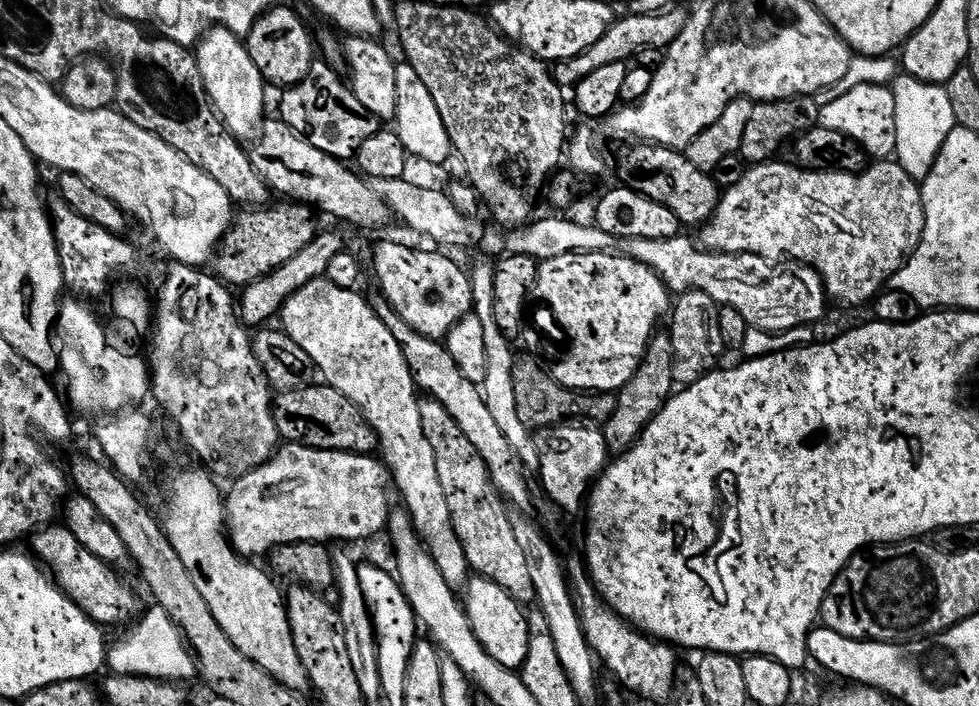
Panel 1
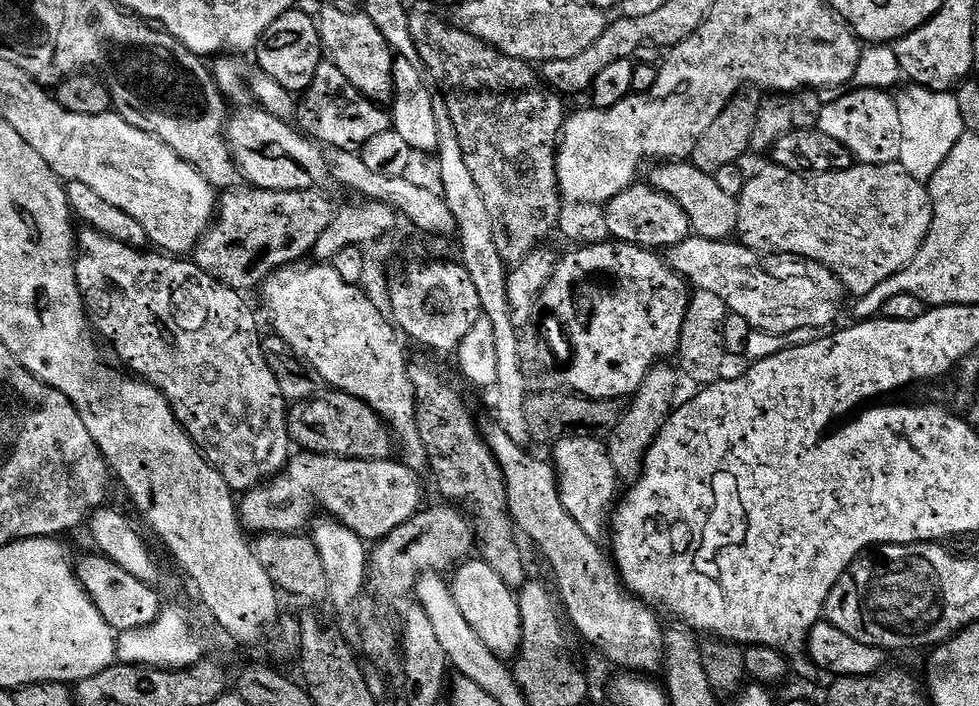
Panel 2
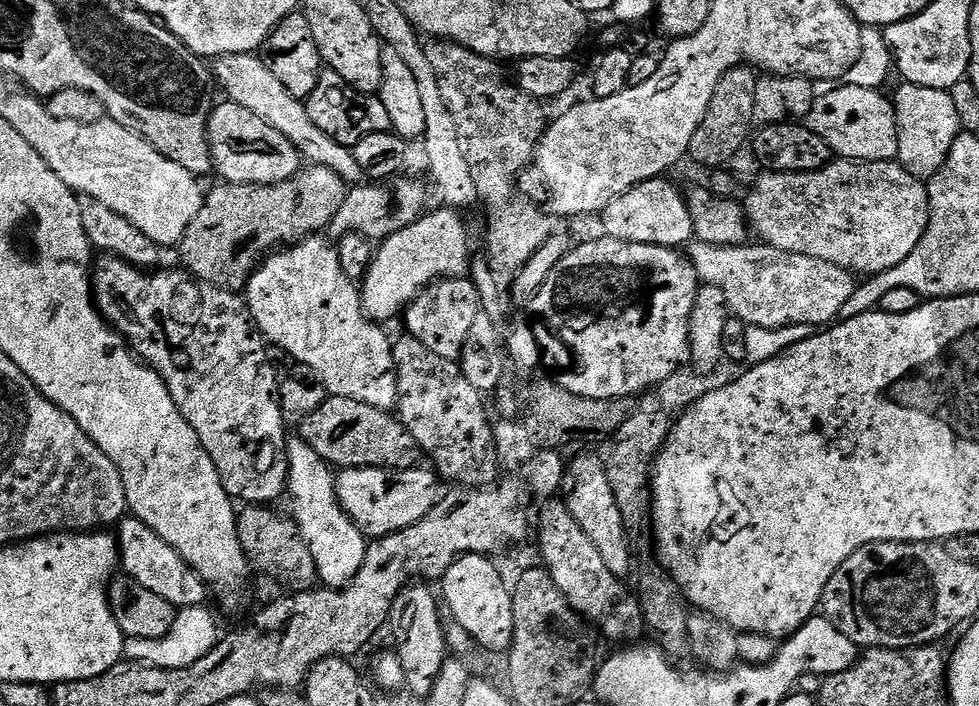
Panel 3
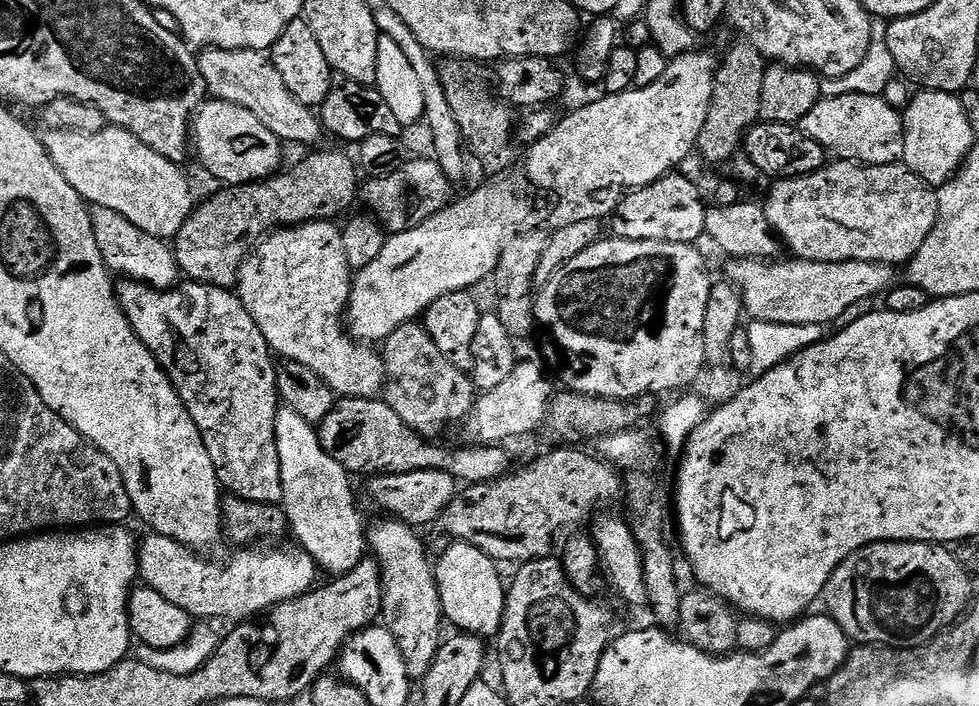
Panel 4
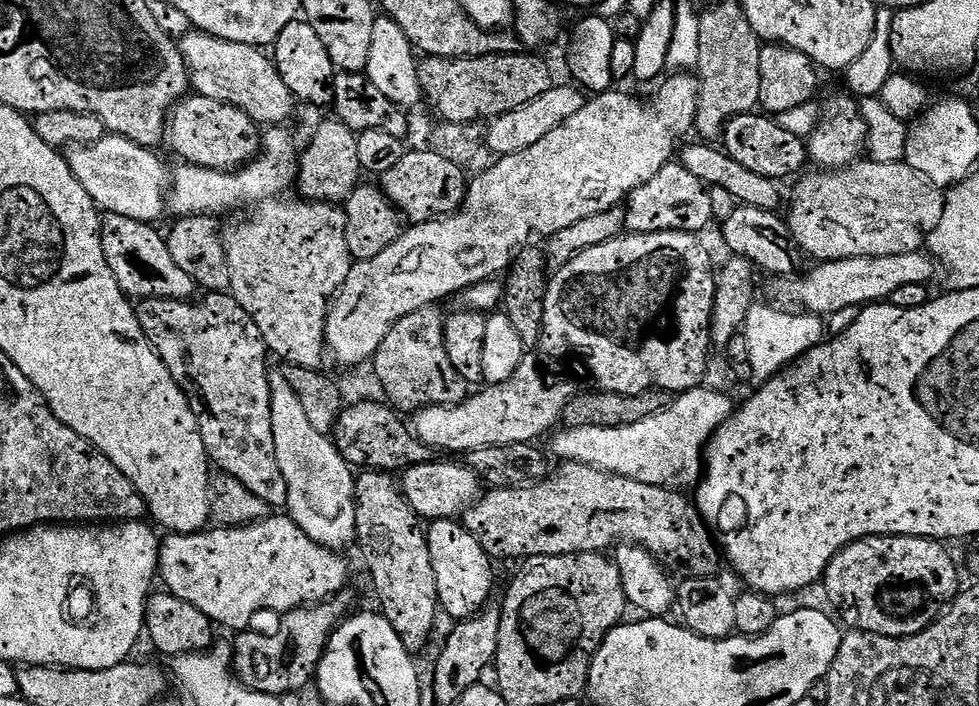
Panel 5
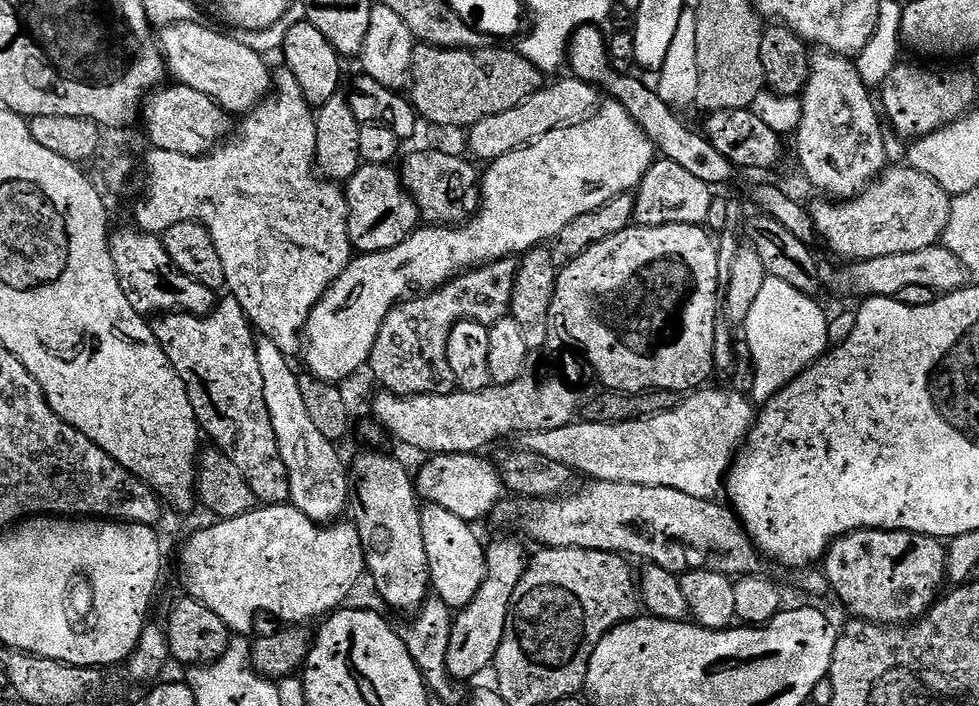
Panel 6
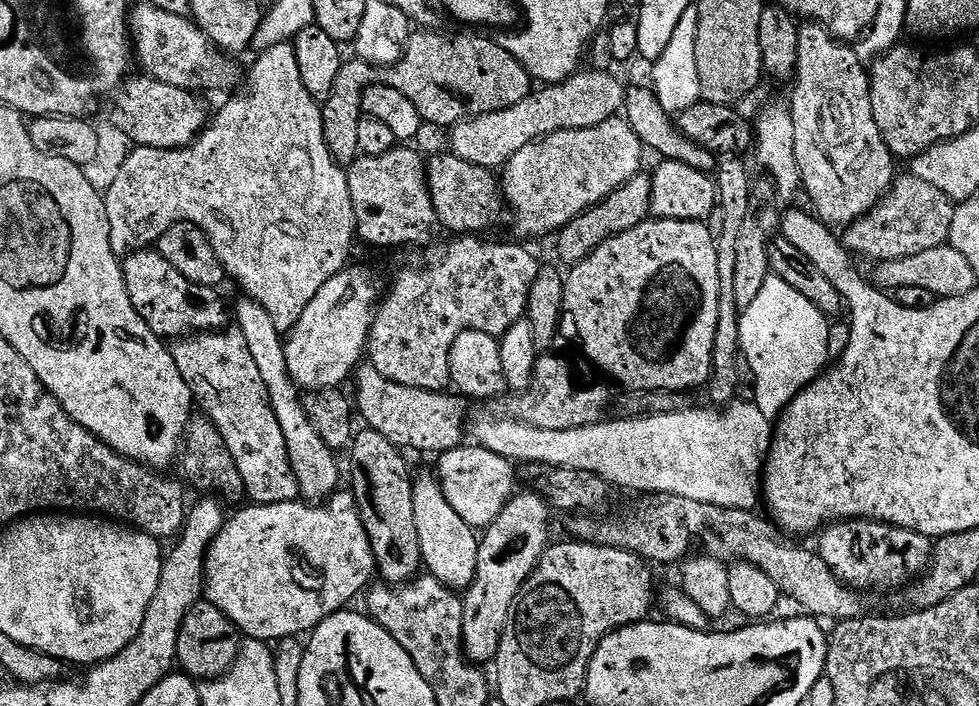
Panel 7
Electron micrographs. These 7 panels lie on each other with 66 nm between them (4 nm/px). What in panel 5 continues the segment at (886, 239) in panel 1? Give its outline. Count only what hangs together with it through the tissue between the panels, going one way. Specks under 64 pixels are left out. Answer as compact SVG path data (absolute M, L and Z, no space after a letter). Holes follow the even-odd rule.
M871 158L836 171L820 170L817 176L805 175L792 196L792 213L786 223L796 245L805 257L825 260L845 260L863 256L910 254L927 245L929 234L942 222L944 192L926 174L918 174L906 163L883 164Z

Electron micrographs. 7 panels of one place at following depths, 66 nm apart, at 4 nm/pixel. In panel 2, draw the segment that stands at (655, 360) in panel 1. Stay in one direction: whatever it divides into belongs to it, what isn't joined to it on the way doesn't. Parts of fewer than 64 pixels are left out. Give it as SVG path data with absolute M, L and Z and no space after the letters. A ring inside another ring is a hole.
M658 363L648 371L646 378L642 378L642 384L638 386L638 390L630 398L629 404L632 405L629 408L627 405L621 411L618 422L607 433L606 443L610 462L621 481L631 481L643 469L644 459L650 450L650 446L656 441L662 426L674 411L672 399L676 396L676 376L678 377L678 372L673 365L672 369L668 364L671 363Z

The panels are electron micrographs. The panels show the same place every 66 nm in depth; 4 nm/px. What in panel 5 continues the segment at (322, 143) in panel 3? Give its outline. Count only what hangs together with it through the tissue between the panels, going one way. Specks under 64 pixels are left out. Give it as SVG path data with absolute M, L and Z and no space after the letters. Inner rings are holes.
M188 30L184 37L179 37L178 43L188 67L191 87L199 95L241 108L260 126L284 126L289 123L287 120L298 108L298 101L290 86L282 82L282 74L278 74L273 57L269 53L267 56L267 51L249 44L226 42L195 30Z

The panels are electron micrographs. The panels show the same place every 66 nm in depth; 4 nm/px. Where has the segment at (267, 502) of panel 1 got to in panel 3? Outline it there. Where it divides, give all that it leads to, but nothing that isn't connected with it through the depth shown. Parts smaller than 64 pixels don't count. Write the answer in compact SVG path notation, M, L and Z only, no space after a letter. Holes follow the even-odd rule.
M424 466L401 469L345 468L336 477L336 493L340 499L340 504L348 513L348 517L359 526L365 537L389 536L392 532L401 532L404 528L414 526L422 518L426 518L426 514L430 514L430 510L434 510L434 506L440 500L442 495L441 481L435 471L425 468Z

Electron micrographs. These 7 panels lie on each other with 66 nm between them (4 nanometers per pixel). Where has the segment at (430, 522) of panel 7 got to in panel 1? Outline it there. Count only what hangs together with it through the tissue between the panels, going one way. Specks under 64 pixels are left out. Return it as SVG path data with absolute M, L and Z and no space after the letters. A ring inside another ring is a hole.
M476 576L469 579L466 585L466 611L468 621L486 654L494 658L502 666L513 670L523 669L526 662L526 654L530 650L530 630L528 629L528 617L525 609L502 586L498 586L492 580L484 576Z

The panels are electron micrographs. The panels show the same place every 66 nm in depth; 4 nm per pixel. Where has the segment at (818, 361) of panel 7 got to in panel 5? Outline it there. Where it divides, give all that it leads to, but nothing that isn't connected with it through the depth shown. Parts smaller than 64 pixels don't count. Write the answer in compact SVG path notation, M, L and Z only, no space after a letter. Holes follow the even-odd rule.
M758 302L746 318L742 331L746 334L746 343L750 346L750 366L752 380L763 382L783 372L789 364L821 343L826 336L826 324L819 316L813 316L803 310L785 310L772 304ZM781 308L781 309L780 309ZM788 311L788 312L783 312Z

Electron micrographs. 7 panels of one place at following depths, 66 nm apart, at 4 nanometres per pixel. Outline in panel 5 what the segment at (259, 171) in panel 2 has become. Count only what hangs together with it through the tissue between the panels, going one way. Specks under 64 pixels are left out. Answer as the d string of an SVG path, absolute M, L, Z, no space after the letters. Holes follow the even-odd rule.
M199 94L181 99L173 107L166 129L166 140L181 157L183 163L199 168L209 168L227 172L243 168L252 163L260 154L262 132L256 121L252 120L241 108L206 98Z

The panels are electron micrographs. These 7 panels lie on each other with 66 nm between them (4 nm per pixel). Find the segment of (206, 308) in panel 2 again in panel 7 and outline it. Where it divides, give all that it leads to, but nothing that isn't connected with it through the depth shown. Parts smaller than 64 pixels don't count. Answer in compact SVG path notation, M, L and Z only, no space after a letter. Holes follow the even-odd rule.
M232 326L219 332L189 334L175 341L172 357L186 386L192 391L195 407L214 424L233 454L234 462L241 472L247 499L252 504L277 504L297 499L300 496L300 487L290 466L290 454L286 450L282 426L278 426L278 418L268 402L268 391L262 382L262 370L258 370L254 363L250 346L246 346L246 338L240 333L240 329Z

